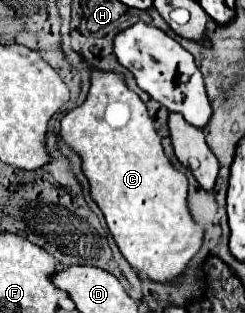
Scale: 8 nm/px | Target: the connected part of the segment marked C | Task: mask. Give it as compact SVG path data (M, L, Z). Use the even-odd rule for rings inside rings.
M92 70L92 86L86 102L80 108L74 108L68 112L62 120L62 130L60 130L64 142L72 146L80 158L82 158L82 170L90 182L90 194L100 206L106 224L126 258L126 262L136 270L138 274L160 282L160 284L178 284L178 278L184 274L188 262L196 256L196 252L202 246L204 240L204 230L192 220L192 214L188 210L188 178L180 170L172 166L168 156L164 154L164 148L160 144L160 136L156 134L152 120L148 116L146 104L138 98L136 92L132 92L124 84L122 74L114 72L98 72ZM116 100L122 102L130 108L130 120L122 128L112 128L104 114L108 104Z

